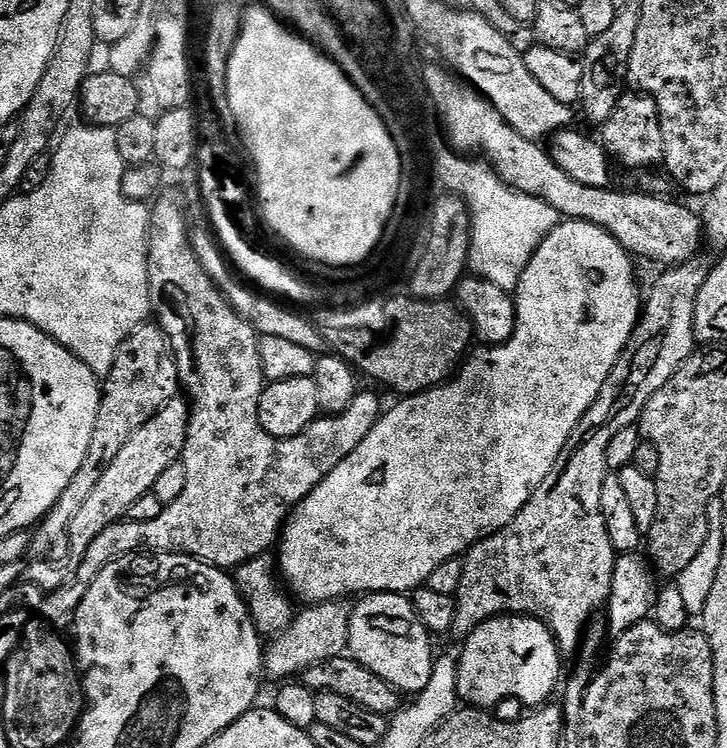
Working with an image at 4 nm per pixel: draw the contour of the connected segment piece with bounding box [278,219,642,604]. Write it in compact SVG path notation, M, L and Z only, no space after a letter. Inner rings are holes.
M565 219L563 222L557 224L556 229L554 229L554 231L552 231L538 246L534 258L530 258L530 262L526 266L526 270L522 274L522 278L516 287L514 293L516 325L514 326L513 336L504 344L481 347L481 352L473 351L471 355L465 359L464 363L460 365L450 382L438 384L436 387L428 389L427 392L405 395L403 399L401 399L404 401L402 401L397 408L392 408L389 412L387 409L374 426L374 430L370 430L370 434L366 434L366 438L362 438L362 442L356 449L342 462L338 462L338 466L334 466L334 470L330 470L330 474L326 474L326 478L322 478L322 482L318 482L318 486L314 486L314 490L309 496L307 496L298 507L289 512L278 541L278 549L280 548L280 556L278 555L278 572L282 577L283 583L290 589L291 595L296 598L301 596L304 602L308 604L324 604L328 600L343 600L345 598L353 598L352 596L357 595L356 597L359 597L361 594L371 594L374 592L399 592L401 594L408 594L421 586L427 585L430 574L434 574L434 569L438 566L442 566L442 562L463 557L468 549L479 542L479 540L507 526L508 523L519 514L522 510L522 506L526 506L526 502L534 494L534 490L538 490L538 486L542 486L546 474L550 474L550 470L554 470L554 462L558 462L558 458L562 454L562 450L566 446L570 434L574 434L578 422L582 422L582 418L590 410L590 406L594 406L594 402L598 398L602 386L606 386L606 378L610 378L610 370L614 370L614 366L618 362L620 355L623 354L625 348L632 344L632 332L636 328L636 323L640 321L640 314L642 311L642 288L640 292L639 286L636 285L636 272L632 269L632 263L634 263L634 260L630 253L628 253L628 251L606 230L602 230L598 226L594 226L585 220Z

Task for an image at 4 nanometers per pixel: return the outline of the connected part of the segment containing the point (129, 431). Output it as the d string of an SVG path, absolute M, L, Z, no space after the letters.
M145 322L135 328L122 342L114 366L103 381L98 422L94 422L94 434L90 437L90 450L86 450L86 459L82 466L78 466L74 478L70 478L66 490L62 490L62 498L58 498L58 502L31 533L30 552L33 557L47 557L54 545L63 541L70 530L70 522L74 522L78 510L82 510L102 474L106 474L108 467L114 463L114 458L118 458L122 446L126 446L126 442L130 442L130 438L134 438L139 428L146 426L146 422L150 422L150 418L154 418L154 414L158 414L158 410L162 410L166 402L177 396L181 388L178 366L172 356L172 345L159 323Z

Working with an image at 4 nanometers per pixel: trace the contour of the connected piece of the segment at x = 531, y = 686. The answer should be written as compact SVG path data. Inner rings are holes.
M505 614L495 616L479 624L467 640L463 641L460 654L458 653L459 664L457 666L457 694L465 705L481 710L495 709L495 704L500 704L509 696L512 700L521 700L528 706L540 706L551 701L552 691L561 683L560 663L562 657L560 648L556 644L556 637L552 635L549 628L533 616L518 616Z

